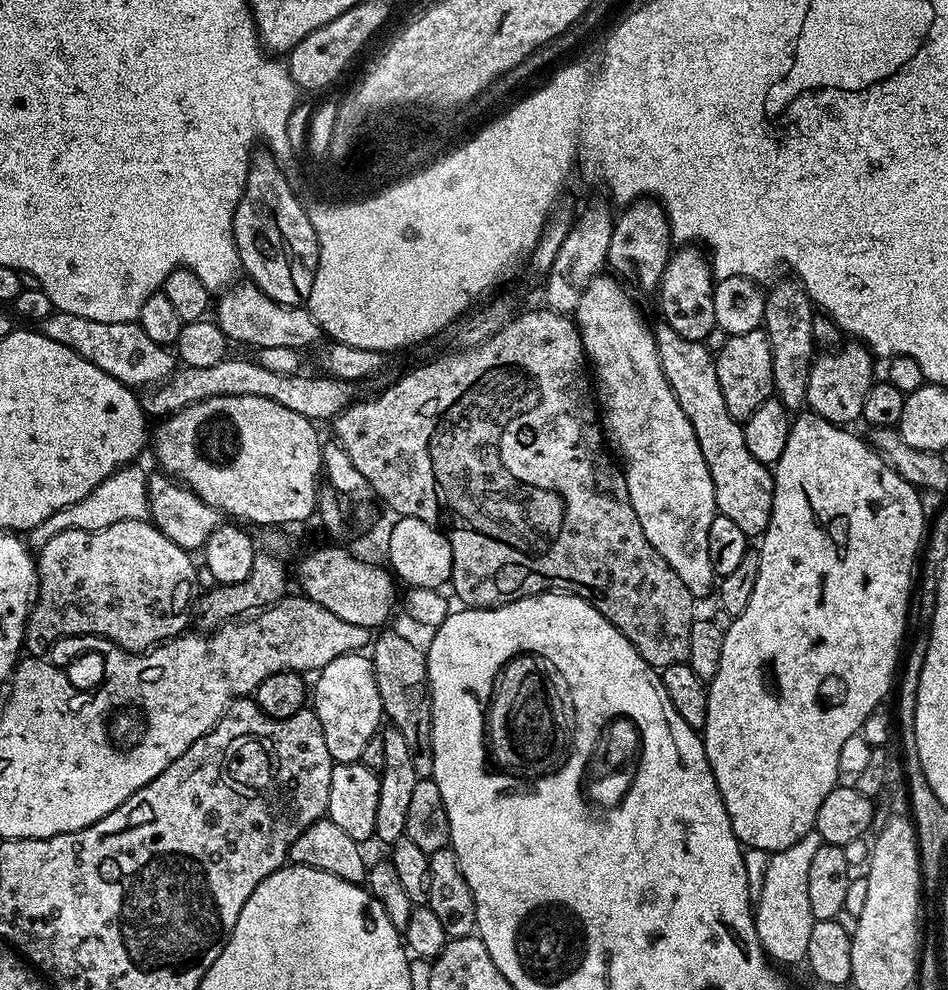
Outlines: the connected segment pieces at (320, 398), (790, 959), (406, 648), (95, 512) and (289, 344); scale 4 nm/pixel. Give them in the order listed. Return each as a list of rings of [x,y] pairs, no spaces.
[[[225,358],[215,366],[181,367],[163,384],[149,387],[139,393],[140,405],[144,415],[149,418],[167,418],[175,412],[181,412],[199,400],[215,396],[261,396],[276,400],[286,410],[294,410],[294,414],[302,414],[313,422],[331,422],[342,410],[346,410],[357,399],[357,385],[350,380],[338,380],[334,376],[283,376],[264,364],[255,364],[252,360],[232,360]]]
[[[808,830],[796,838],[794,846],[786,846],[786,850],[771,853],[768,857],[765,878],[754,900],[754,915],[758,942],[764,947],[764,954],[769,961],[777,965],[803,965],[807,961],[810,930],[817,922],[814,910],[810,910],[808,875],[810,861],[814,859],[821,843],[818,833]]]
[[[381,631],[380,637],[371,645],[370,659],[374,666],[374,678],[378,682],[378,694],[382,698],[382,706],[387,723],[391,727],[402,730],[402,738],[406,738],[406,747],[410,749],[410,758],[414,762],[417,777],[431,777],[434,770],[434,750],[432,749],[432,691],[428,689],[428,658],[423,647],[420,648],[412,640],[399,636],[396,632]]]
[[[125,466],[119,468],[106,482],[86,494],[78,502],[66,506],[58,514],[54,514],[49,520],[43,520],[38,526],[34,526],[27,533],[26,540],[35,549],[46,546],[54,534],[62,534],[62,530],[102,530],[106,526],[114,526],[114,522],[126,522],[127,520],[148,520],[148,476],[137,466]]]
[[[233,283],[219,297],[220,305],[214,308],[214,319],[229,341],[253,344],[256,348],[308,348],[311,344],[321,343],[320,323],[307,307],[279,304],[270,299],[257,284],[240,283]]]

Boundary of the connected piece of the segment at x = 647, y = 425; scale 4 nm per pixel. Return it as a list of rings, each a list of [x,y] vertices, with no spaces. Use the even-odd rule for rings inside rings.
[[[607,275],[594,277],[574,313],[584,343],[584,355],[594,373],[594,384],[602,405],[602,428],[607,439],[611,443],[613,440],[620,451],[619,459],[630,490],[630,502],[634,506],[634,514],[638,514],[638,522],[642,522],[642,530],[646,530],[650,546],[666,558],[670,570],[682,578],[682,586],[686,586],[694,598],[708,596],[711,592],[713,595],[714,573],[710,566],[708,539],[710,522],[714,522],[718,515],[714,482],[710,478],[706,458],[702,458],[694,426],[690,426],[690,418],[682,414],[682,406],[678,406],[674,390],[670,390],[670,382],[666,382],[666,374],[662,374],[653,329],[650,324],[648,328],[639,310],[632,305],[631,298],[624,293],[625,285]]]

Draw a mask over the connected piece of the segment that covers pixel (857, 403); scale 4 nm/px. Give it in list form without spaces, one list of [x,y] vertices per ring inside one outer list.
[[[848,342],[835,350],[825,351],[812,361],[810,378],[806,386],[806,404],[813,412],[826,418],[832,424],[852,426],[862,417],[862,402],[866,402],[866,390],[874,382],[872,363],[874,357],[860,342]]]

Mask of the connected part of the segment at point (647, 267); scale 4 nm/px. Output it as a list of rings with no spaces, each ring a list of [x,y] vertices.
[[[651,198],[637,199],[621,212],[624,213],[621,216],[617,215],[612,225],[607,267],[609,269],[612,267],[611,271],[629,285],[630,283],[659,285],[674,246],[668,216],[664,213],[663,207]]]

